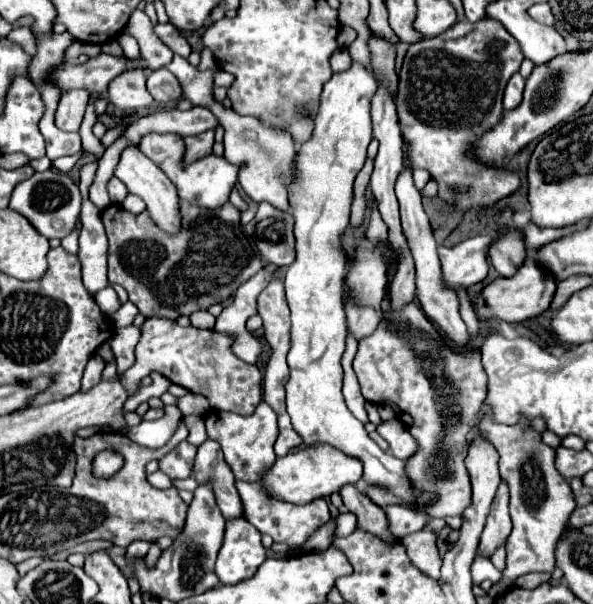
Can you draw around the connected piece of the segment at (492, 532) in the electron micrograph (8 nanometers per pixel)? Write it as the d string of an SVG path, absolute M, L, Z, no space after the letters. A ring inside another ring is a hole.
M500 483L496 499L492 503L492 511L488 515L488 521L486 521L482 539L480 539L478 555L490 559L492 553L496 551L496 547L506 543L510 531L512 531L512 523L510 523L510 515L508 515L508 487L504 487Z

